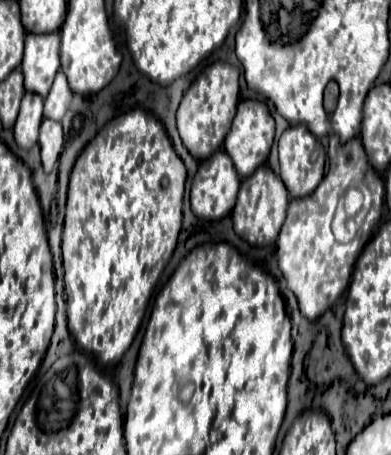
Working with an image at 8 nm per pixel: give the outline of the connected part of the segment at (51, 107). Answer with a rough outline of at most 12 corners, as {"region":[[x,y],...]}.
{"region":[[63,70],[45,98],[45,118],[61,120],[73,100]]}

